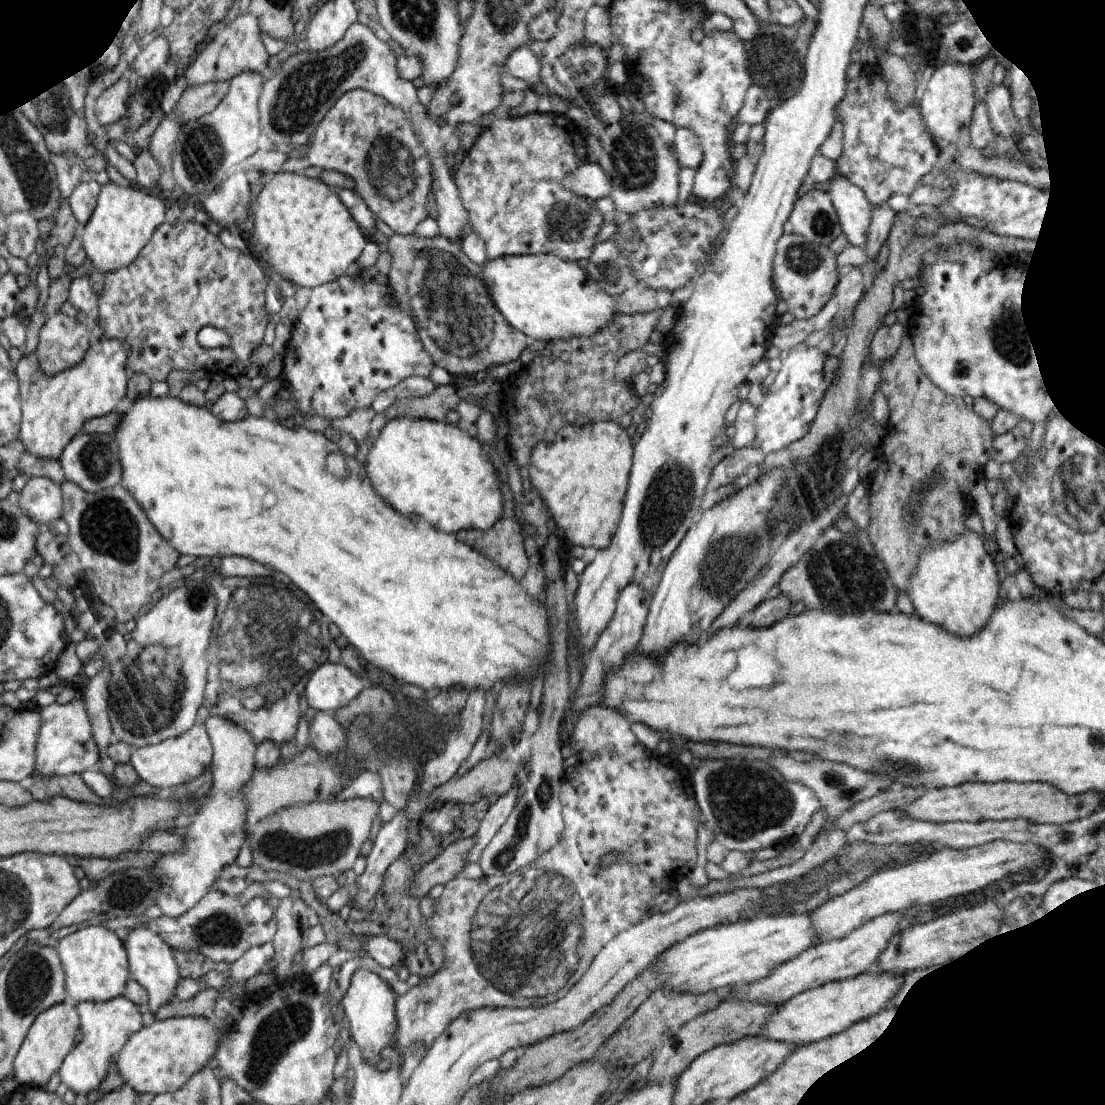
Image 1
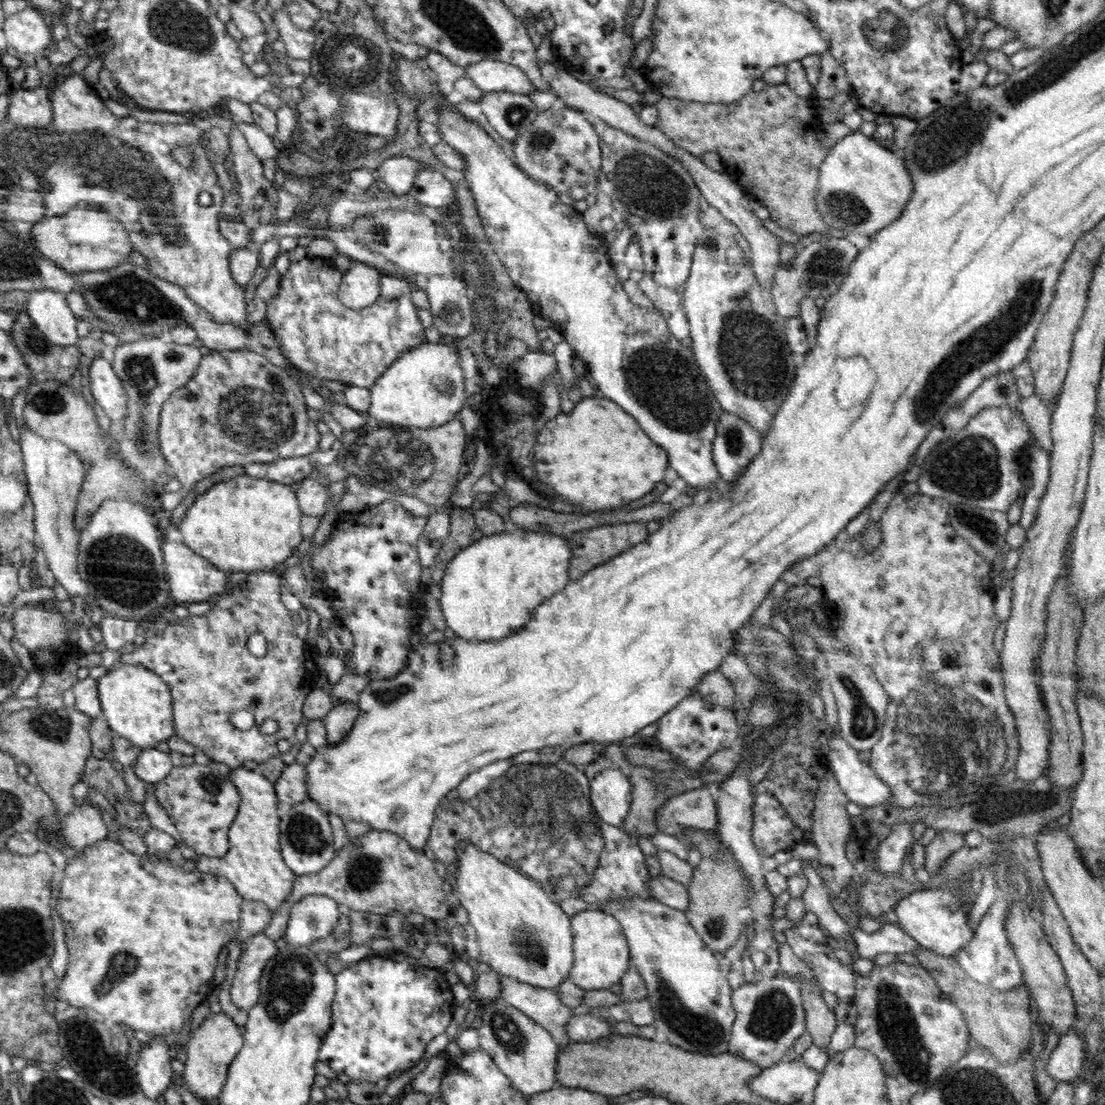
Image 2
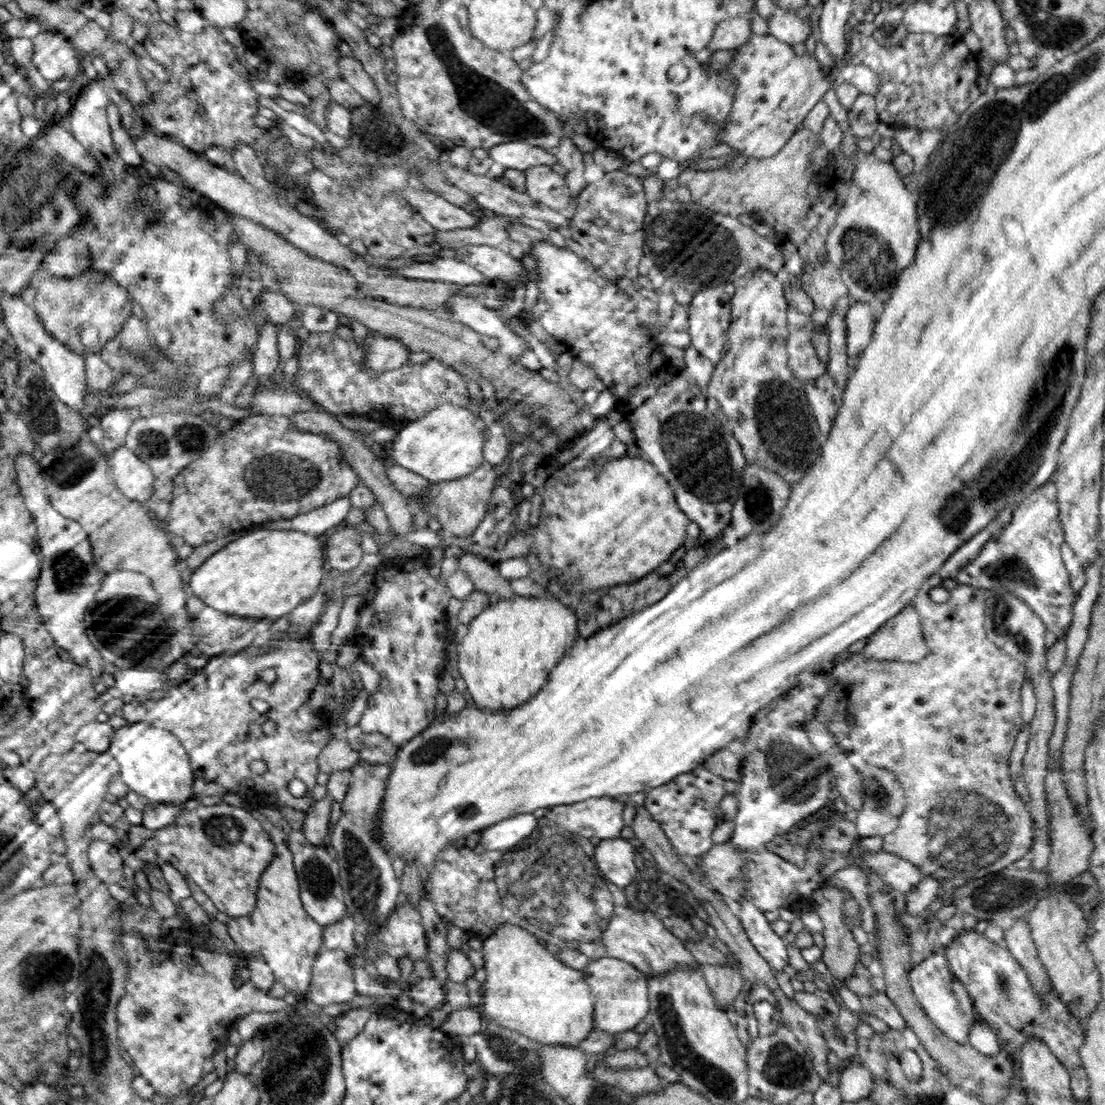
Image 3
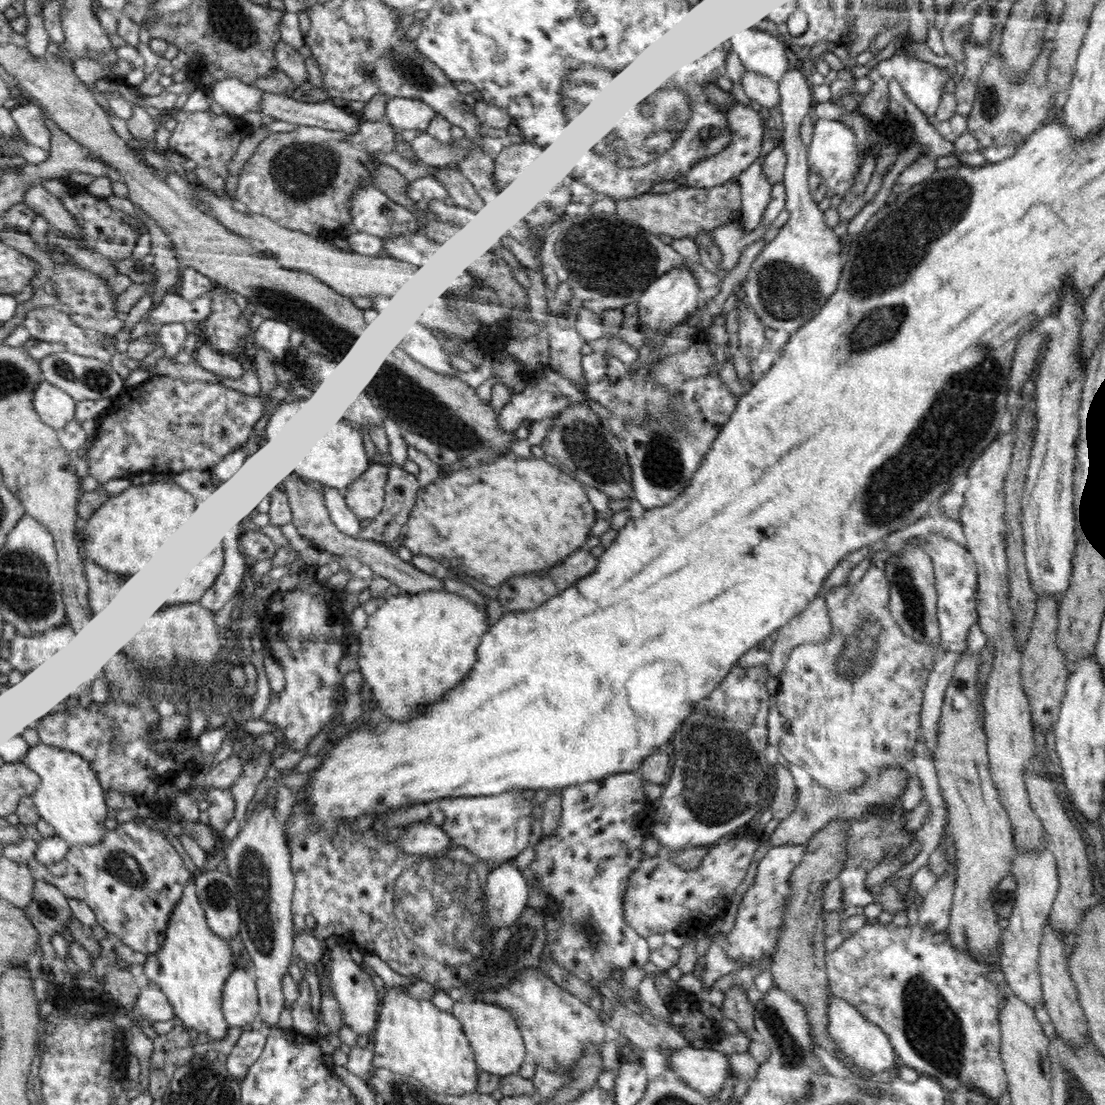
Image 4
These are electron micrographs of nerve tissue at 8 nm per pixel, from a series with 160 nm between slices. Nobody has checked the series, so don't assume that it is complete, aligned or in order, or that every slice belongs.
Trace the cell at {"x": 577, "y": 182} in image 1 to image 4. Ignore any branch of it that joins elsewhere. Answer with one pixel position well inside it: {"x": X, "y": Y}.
{"x": 274, "y": 337}

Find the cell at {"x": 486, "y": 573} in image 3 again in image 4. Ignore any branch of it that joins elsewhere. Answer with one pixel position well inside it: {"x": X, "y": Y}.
{"x": 310, "y": 516}

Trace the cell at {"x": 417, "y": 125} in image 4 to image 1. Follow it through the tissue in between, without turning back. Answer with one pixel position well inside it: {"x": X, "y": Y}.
{"x": 854, "y": 213}

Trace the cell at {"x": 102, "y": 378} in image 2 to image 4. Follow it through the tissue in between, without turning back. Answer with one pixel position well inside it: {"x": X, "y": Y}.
{"x": 56, "y": 409}

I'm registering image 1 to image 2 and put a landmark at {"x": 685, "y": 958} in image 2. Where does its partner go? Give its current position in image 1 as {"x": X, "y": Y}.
{"x": 217, "y": 838}

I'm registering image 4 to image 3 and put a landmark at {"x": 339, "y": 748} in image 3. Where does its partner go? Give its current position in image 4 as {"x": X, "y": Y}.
{"x": 237, "y": 752}

